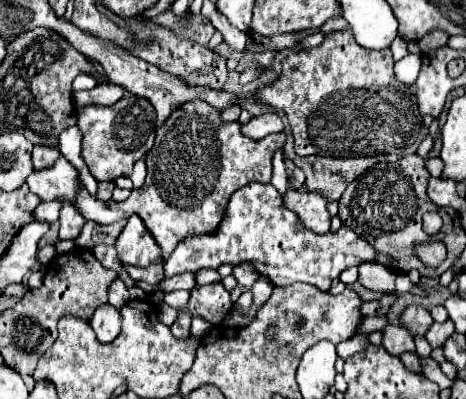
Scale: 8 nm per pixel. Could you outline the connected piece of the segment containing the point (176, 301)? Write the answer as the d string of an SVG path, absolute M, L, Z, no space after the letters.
M171 291L171 293L165 293L163 297L163 303L179 309L181 315L187 313L187 305L189 305L189 291Z

